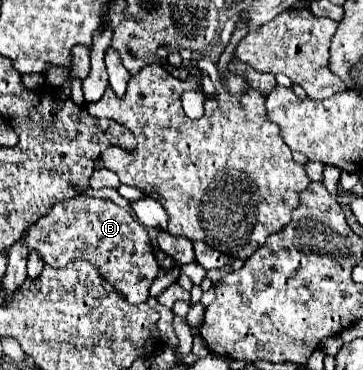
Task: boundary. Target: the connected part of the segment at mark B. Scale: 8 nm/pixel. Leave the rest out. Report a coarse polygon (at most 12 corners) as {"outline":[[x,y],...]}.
{"outline":[[103,198],[57,202],[23,232],[53,268],[77,258],[129,304],[159,262],[145,226]]}

